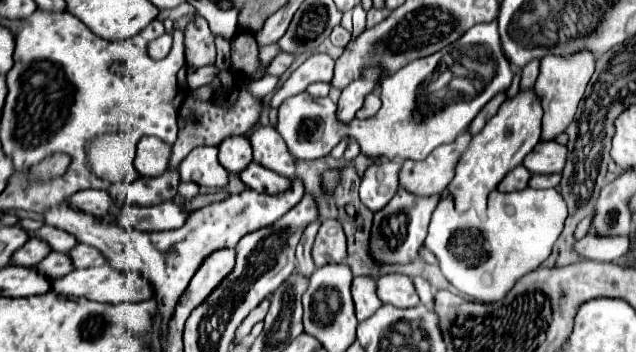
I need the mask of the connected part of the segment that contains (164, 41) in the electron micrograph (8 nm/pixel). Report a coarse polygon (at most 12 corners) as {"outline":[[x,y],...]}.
{"outline":[[164,19],[164,33],[150,43],[152,57],[166,57],[172,47],[174,23]]}

